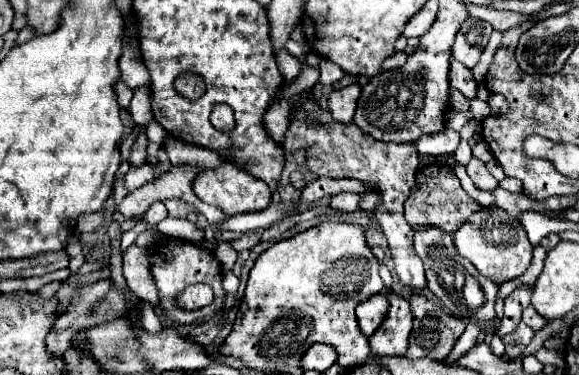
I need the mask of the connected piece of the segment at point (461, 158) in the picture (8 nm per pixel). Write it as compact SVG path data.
M461 142L459 144L459 148L451 154L453 156L453 164L457 164L457 166L467 166L469 164L469 160L471 160L471 146L469 146L469 142Z

